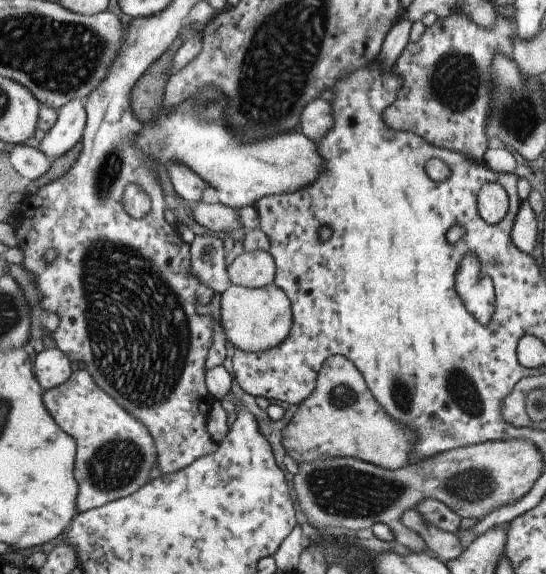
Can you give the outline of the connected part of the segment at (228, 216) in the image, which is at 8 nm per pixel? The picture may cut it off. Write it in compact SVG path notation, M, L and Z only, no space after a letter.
M194 202L191 204L191 214L198 225L220 234L227 234L241 228L238 209L228 208L220 202Z

